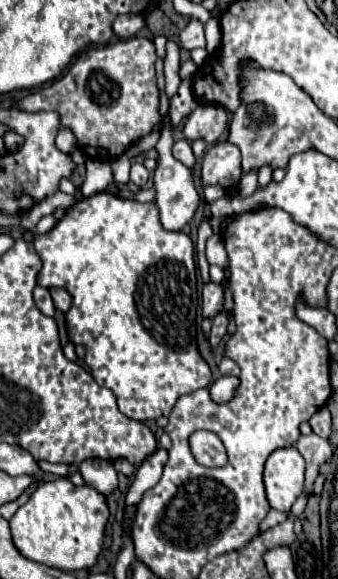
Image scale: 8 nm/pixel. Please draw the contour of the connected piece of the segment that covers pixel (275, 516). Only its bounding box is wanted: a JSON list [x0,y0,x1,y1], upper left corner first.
[260,509,288,531]

